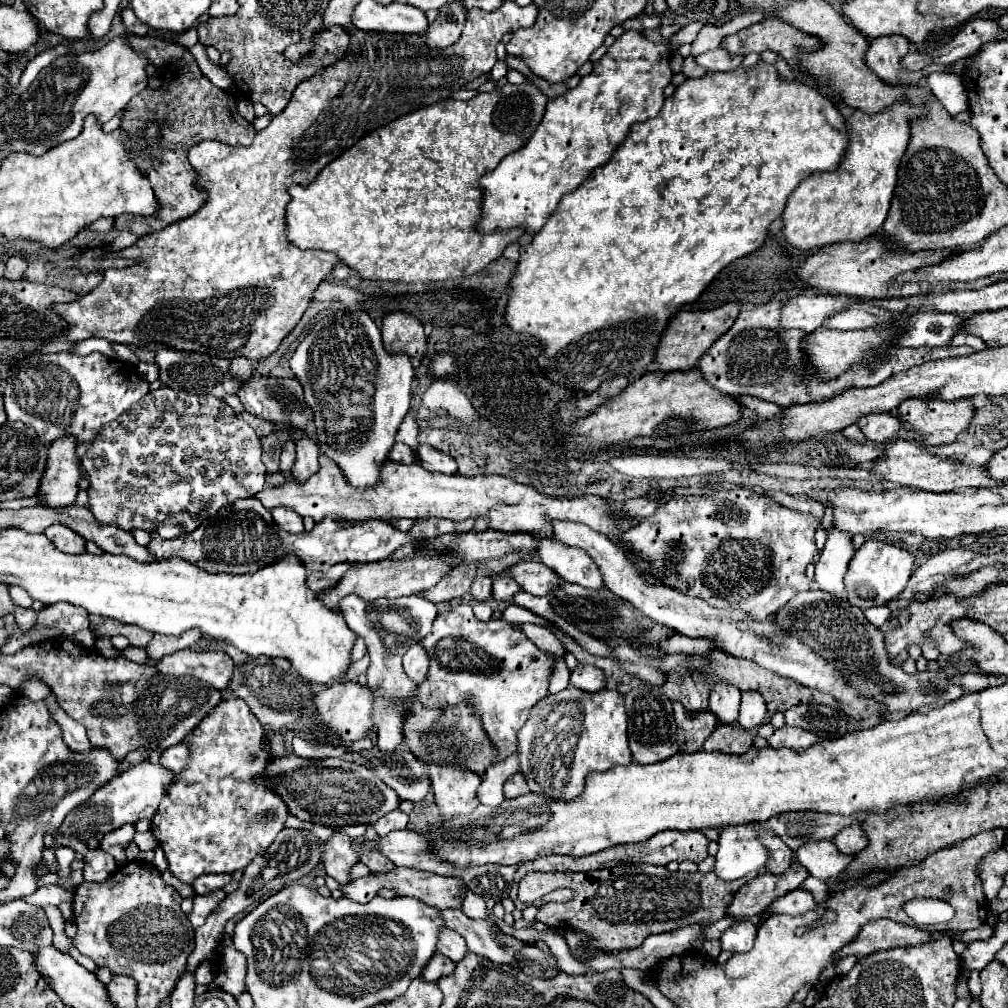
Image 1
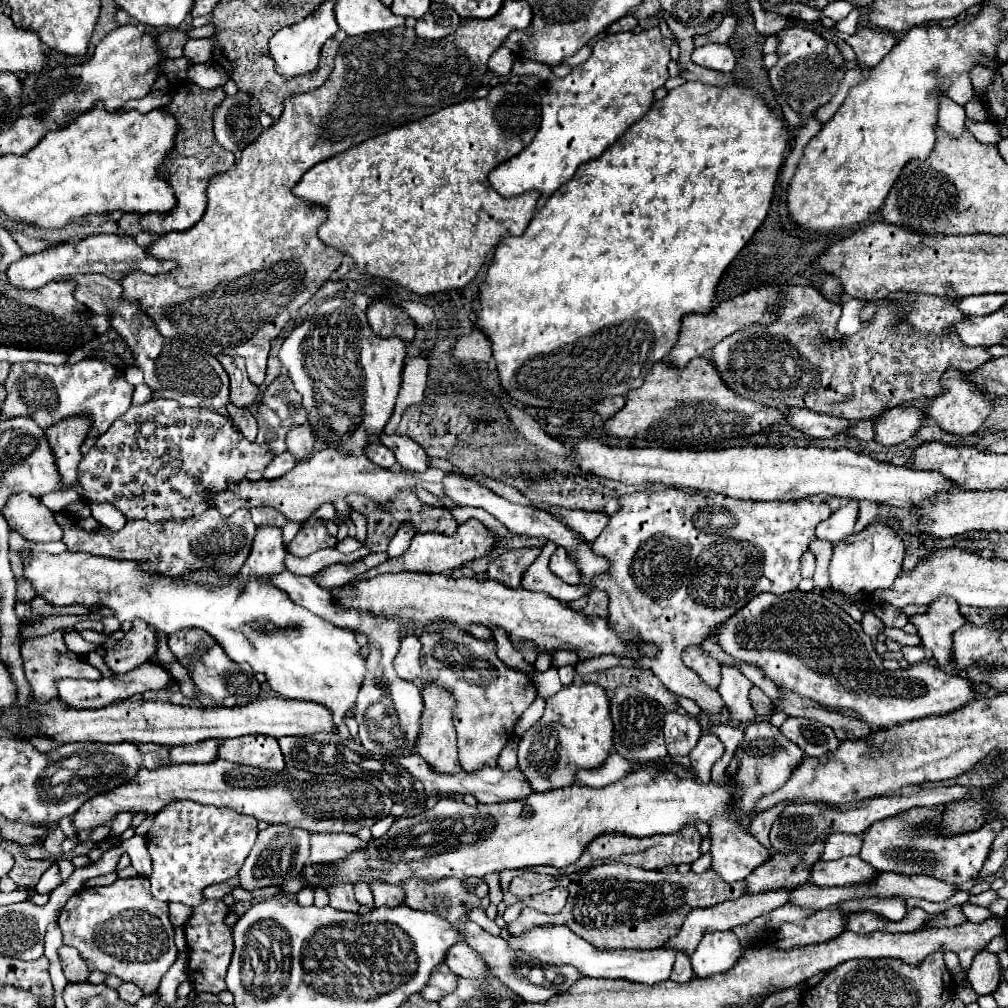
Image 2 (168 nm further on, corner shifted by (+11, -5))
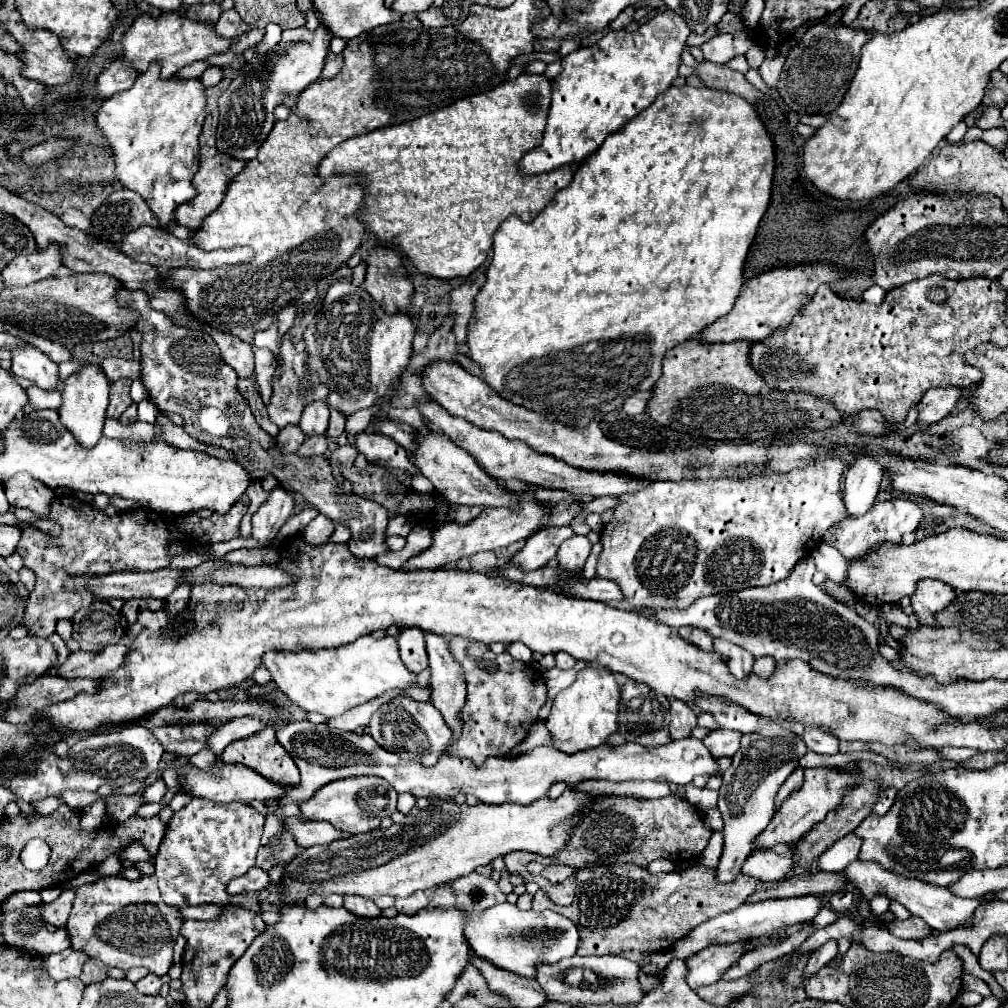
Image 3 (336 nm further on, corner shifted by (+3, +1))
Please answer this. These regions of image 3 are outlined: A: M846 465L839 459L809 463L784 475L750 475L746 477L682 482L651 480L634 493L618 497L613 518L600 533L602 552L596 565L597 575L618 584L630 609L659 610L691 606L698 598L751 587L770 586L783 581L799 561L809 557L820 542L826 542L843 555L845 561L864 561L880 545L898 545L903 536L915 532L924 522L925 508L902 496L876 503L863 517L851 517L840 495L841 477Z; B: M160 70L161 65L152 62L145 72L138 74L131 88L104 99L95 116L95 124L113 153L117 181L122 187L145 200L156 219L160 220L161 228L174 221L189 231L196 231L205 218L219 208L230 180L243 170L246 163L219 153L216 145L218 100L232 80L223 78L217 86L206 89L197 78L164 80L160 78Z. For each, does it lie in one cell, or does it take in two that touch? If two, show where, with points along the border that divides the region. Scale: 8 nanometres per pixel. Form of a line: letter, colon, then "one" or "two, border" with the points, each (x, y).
A: two, border (848, 517), (833, 525), (822, 536), (822, 541)
B: two, border (206, 89), (197, 168), (190, 179), (195, 194), (173, 211), (174, 220)

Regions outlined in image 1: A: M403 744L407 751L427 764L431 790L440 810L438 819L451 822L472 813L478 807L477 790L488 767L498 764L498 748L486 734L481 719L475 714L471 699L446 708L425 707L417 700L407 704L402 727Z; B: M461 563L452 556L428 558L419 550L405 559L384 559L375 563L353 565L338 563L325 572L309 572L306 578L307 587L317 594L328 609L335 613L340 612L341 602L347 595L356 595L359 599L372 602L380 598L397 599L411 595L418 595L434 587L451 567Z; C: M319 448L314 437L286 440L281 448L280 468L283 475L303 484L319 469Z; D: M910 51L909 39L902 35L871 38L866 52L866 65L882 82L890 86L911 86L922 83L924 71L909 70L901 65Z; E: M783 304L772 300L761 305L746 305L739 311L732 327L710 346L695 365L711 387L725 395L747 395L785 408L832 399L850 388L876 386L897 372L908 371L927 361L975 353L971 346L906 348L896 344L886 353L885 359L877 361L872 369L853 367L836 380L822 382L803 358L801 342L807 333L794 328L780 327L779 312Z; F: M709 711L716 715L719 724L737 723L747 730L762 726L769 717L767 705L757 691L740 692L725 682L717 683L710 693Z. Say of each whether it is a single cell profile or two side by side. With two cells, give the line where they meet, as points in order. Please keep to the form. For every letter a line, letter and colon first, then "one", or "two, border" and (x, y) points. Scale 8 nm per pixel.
A: two, border (427, 764), (457, 765), (464, 770), (475, 772), (482, 778)
B: two, border (353, 565), (336, 583), (317, 594)
C: two, border (295, 439), (295, 454), (290, 474)
D: one
E: one
F: two, border (742, 692), (739, 707), (737, 722)

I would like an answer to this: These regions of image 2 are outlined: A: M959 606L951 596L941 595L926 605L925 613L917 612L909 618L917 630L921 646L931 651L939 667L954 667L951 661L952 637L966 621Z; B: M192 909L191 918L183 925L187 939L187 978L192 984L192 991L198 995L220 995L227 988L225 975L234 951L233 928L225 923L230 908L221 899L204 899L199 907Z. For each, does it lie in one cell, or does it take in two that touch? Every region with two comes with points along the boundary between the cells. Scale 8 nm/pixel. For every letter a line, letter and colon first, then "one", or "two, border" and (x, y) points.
A: one
B: one

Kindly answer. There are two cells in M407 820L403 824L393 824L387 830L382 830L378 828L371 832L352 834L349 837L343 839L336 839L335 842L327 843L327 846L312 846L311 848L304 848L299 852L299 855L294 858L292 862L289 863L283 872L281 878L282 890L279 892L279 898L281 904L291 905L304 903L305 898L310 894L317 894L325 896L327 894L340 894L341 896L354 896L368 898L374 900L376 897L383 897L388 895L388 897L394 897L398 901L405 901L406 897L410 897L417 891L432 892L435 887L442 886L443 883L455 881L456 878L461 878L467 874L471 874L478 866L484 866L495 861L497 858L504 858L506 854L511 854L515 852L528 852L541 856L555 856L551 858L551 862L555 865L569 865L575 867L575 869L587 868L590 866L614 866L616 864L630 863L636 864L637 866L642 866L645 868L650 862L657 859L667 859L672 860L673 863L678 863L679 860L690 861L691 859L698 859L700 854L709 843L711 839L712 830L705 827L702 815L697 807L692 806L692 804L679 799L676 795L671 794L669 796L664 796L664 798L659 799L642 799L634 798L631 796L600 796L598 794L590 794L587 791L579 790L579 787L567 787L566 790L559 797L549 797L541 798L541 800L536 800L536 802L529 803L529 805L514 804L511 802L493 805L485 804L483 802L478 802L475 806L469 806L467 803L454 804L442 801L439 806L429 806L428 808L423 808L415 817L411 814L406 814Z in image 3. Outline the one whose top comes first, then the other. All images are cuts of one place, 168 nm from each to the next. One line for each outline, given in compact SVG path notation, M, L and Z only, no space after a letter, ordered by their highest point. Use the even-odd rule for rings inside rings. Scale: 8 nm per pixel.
M574 786L567 787L559 797L547 796L529 805L511 802L493 805L479 801L475 806L469 806L467 803L454 804L442 801L439 806L421 809L416 817L406 814L407 820L403 824L394 823L387 830L378 828L371 832L336 839L335 842L327 843L327 846L302 849L283 872L279 898L284 905L304 903L310 894L340 894L370 900L388 895L398 901L405 901L406 897L412 896L414 892L430 893L435 887L442 886L443 883L448 885L456 878L471 874L478 866L488 865L497 858L504 858L506 854L523 851L545 857L557 856L560 850L566 849L574 830L593 811L594 804L600 797Z
M671 794L659 799L631 796L601 796L593 811L571 835L566 849L551 862L575 869L590 866L614 866L630 863L645 868L657 859L690 861L698 859L711 839L712 830L705 827L697 807Z

